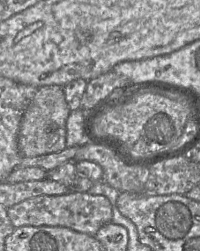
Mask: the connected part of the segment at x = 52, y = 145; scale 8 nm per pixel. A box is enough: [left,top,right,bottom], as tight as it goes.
[18,85,70,157]

